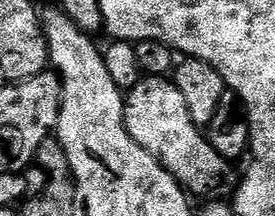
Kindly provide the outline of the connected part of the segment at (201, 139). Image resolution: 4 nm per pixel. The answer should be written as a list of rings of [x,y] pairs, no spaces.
[[[143,76],[142,81],[125,94],[124,104],[128,135],[136,139],[136,143],[140,143],[148,155],[157,159],[187,194],[195,198],[202,197],[221,183],[222,172],[228,165],[227,158],[218,154],[210,146],[207,134],[196,123],[192,123],[192,115],[188,115],[188,107],[173,80]]]

